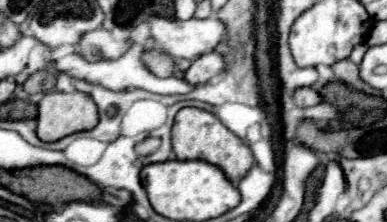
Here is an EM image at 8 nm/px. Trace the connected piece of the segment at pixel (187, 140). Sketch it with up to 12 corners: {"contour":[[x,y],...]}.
{"contour":[[204,109],[172,127],[176,159],[204,159],[230,181],[254,165],[250,147]]}

